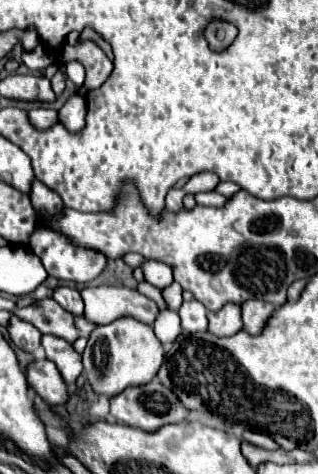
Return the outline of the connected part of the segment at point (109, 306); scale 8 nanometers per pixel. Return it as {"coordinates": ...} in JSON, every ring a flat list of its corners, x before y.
{"coordinates":[[85,287,81,289,85,301,85,317,95,325,111,323,121,315,131,315,141,323,153,325,159,315,159,307,149,297,127,287]]}

